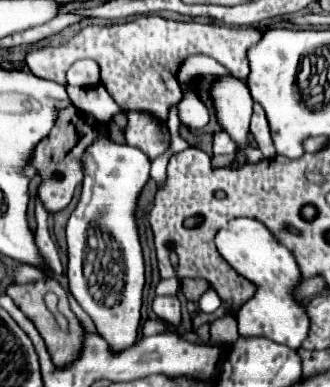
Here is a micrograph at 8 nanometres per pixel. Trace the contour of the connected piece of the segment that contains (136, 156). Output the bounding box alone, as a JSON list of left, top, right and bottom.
[66,139,150,351]

